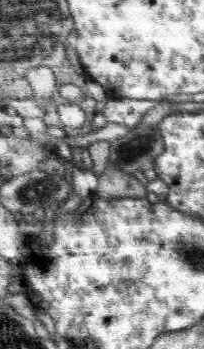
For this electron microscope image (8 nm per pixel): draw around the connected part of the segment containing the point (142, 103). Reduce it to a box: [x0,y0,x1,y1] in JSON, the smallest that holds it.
[100,97,160,128]

